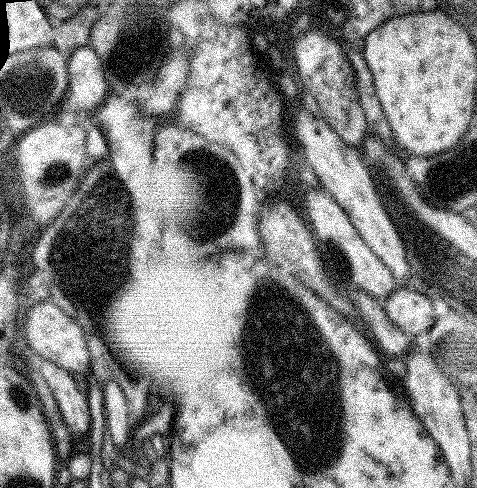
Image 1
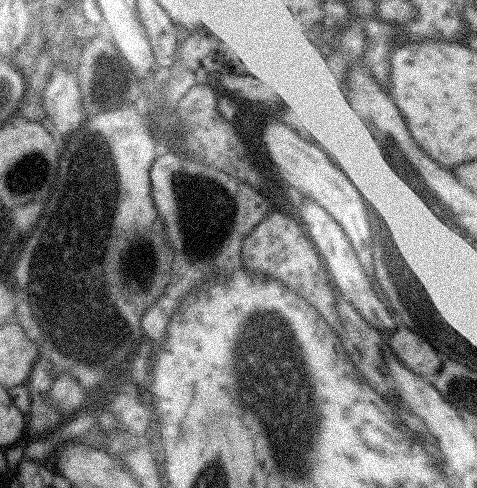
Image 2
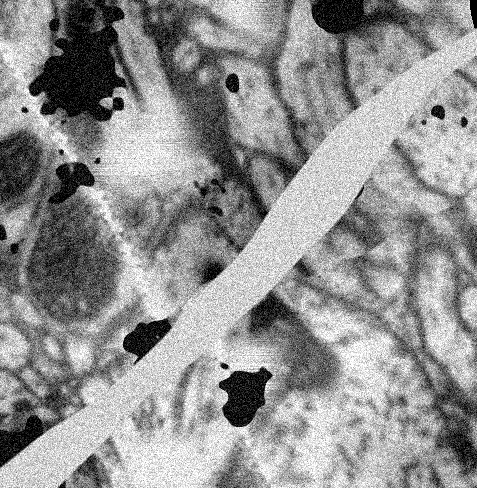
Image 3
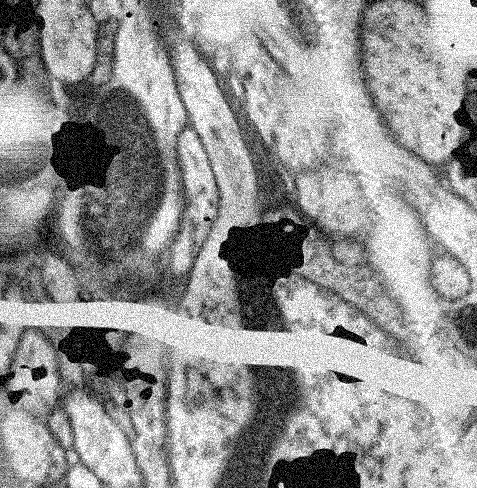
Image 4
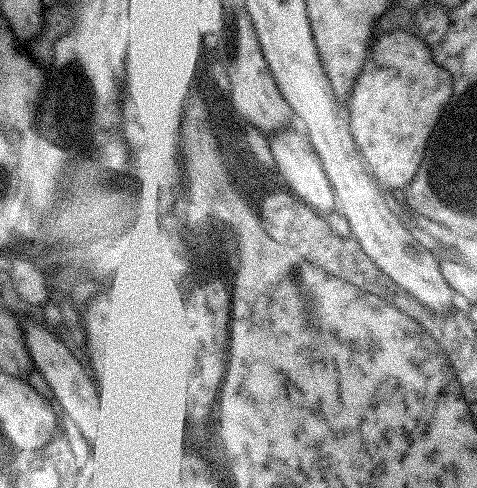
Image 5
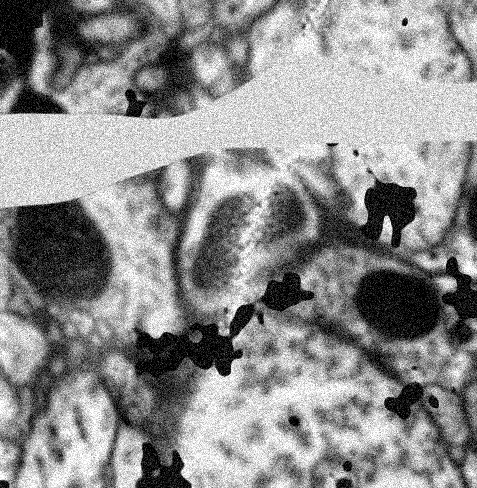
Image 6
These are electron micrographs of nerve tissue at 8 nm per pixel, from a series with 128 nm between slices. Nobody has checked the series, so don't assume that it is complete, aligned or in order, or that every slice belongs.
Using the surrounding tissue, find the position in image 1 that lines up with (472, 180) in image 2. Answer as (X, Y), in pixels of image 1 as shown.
(447, 178)

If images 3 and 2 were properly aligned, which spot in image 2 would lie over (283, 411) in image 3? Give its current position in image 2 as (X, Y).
(247, 433)

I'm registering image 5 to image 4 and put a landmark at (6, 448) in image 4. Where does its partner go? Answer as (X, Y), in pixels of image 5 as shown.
(4, 409)

